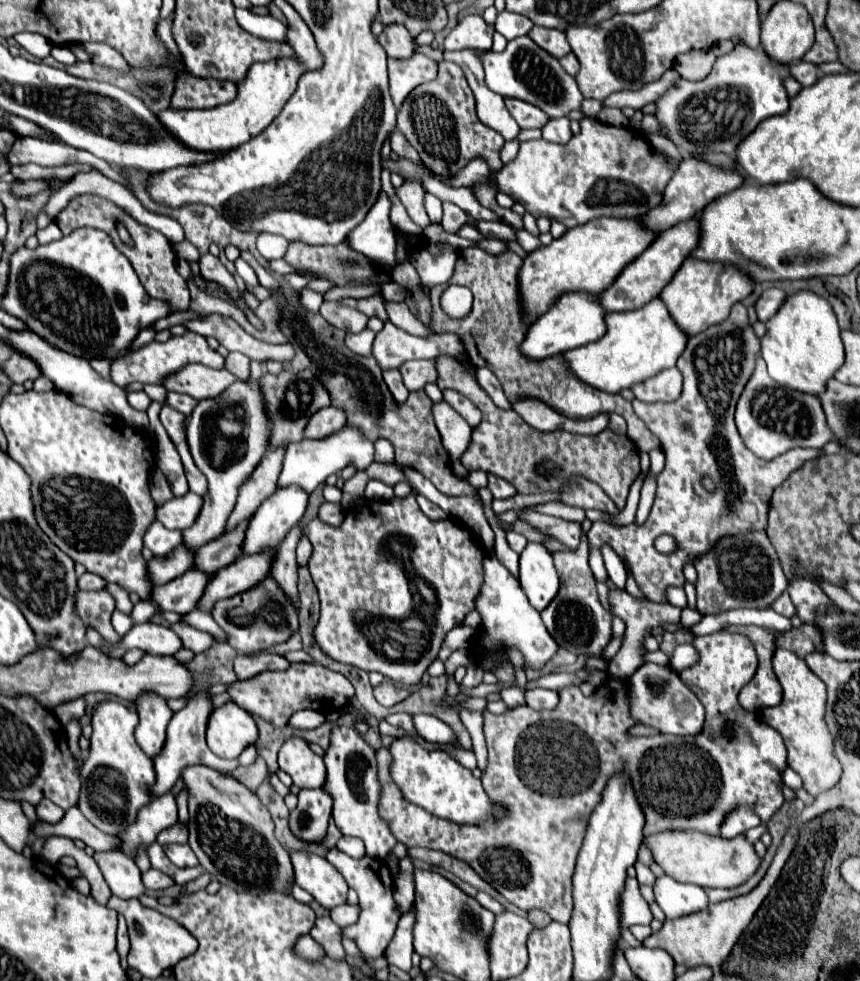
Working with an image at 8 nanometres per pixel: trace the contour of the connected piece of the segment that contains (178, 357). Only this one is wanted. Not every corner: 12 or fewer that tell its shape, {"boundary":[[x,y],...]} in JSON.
{"boundary":[[200,334],[152,340],[112,362],[112,382],[162,386],[196,362],[224,370]]}

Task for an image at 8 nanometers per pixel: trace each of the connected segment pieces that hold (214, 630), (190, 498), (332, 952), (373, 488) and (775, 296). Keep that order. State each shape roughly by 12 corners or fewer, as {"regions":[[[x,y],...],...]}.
{"regions":[[[192,610],[182,622],[196,630],[210,632],[216,642],[226,642],[226,634],[210,614]],[[188,492],[156,512],[168,528],[184,530],[196,522],[202,498]],[[330,916],[316,918],[312,938],[328,958],[346,960],[340,926]],[[370,480],[366,498],[388,500],[394,496],[392,486]],[[778,288],[764,290],[756,302],[762,322],[780,310],[788,296]]]}

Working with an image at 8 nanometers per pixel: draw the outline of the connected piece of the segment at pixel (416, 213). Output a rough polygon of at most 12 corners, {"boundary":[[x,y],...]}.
{"boundary":[[406,180],[396,188],[408,216],[420,226],[428,226],[424,208],[424,186]]}

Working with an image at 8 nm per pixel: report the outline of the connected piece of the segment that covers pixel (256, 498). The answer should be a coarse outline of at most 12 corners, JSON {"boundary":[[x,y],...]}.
{"boundary":[[284,450],[266,454],[240,486],[226,532],[276,490]]}

